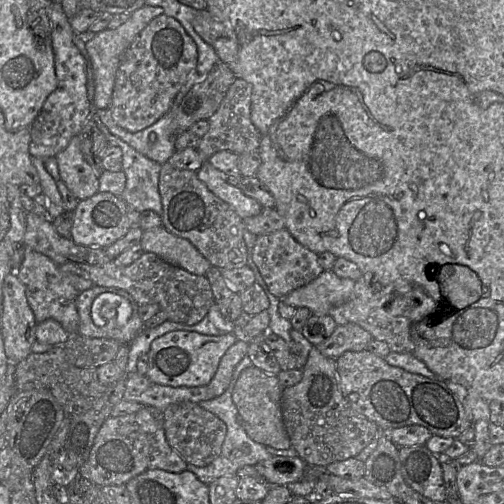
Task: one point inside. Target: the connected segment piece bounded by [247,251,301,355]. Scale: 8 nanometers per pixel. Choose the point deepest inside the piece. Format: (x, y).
(278, 325)

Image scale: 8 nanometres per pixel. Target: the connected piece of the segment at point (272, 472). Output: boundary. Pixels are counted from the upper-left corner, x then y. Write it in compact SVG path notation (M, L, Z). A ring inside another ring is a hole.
M272 455L269 459L254 465L261 477L270 485L287 486L300 481L306 474L308 465L300 458Z

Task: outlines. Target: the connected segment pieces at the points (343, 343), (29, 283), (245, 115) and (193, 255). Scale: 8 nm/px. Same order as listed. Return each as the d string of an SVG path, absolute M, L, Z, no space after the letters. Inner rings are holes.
M348 323L338 325L330 337L315 346L324 356L337 359L347 351L367 350L372 339L372 335L362 327Z
M25 248L20 266L12 273L25 286L28 303L38 323L47 319L54 319L71 335L79 334L79 313L77 309L77 296L79 293L61 273L59 265L43 254L31 248Z
M235 78L217 111L207 120L209 130L199 141L198 151L204 161L219 151L241 155L258 150L260 133L251 121L251 94L251 85L244 79Z
M163 226L142 233L141 248L192 274L206 276L211 263L187 239L176 236Z

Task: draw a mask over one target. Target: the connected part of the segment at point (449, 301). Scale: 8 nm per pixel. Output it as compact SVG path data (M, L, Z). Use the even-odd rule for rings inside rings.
M455 263L442 265L439 282L441 283L441 298L438 303L441 306L441 313L443 313L443 308L446 308L446 311L450 311L450 314L454 312L454 309L464 309L477 302L482 296L482 283L480 279L466 265Z

